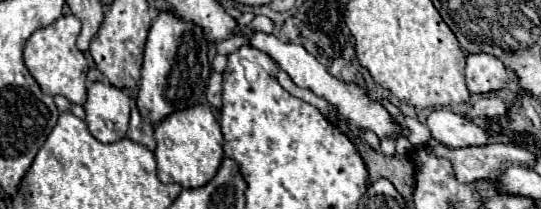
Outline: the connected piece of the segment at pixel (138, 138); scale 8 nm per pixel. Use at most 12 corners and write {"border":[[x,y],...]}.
{"border":[[131,110],[127,138],[155,150],[153,126]]}

